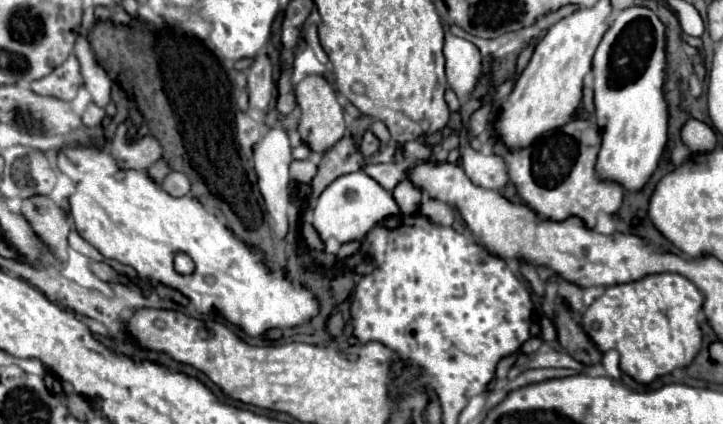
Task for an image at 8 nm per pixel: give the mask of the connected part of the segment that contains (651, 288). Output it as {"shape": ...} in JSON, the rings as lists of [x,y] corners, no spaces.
{"shape":[[[656,273],[646,275],[638,281],[612,285],[598,297],[588,311],[582,315],[582,325],[588,337],[600,351],[616,349],[620,353],[620,369],[638,383],[652,383],[656,377],[672,373],[676,367],[686,367],[702,347],[702,331],[698,313],[702,311],[704,297],[700,289],[680,273]]]}

